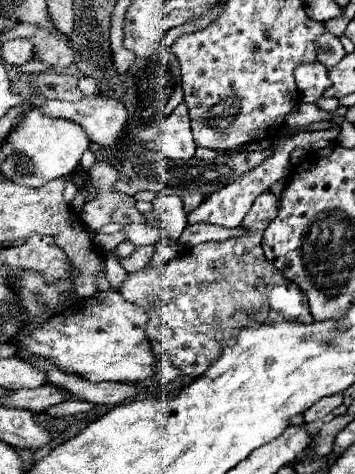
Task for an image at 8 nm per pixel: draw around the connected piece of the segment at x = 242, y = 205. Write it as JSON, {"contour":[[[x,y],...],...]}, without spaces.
{"contour":[[[339,126],[331,128],[331,130],[317,130],[317,132],[299,132],[299,134],[293,134],[293,136],[277,136],[269,148],[277,148],[277,152],[273,152],[273,156],[269,156],[269,160],[265,160],[265,164],[259,164],[257,168],[253,168],[253,172],[245,172],[245,176],[239,176],[233,184],[229,184],[227,188],[221,188],[217,192],[213,192],[213,196],[207,196],[195,210],[191,210],[187,214],[187,224],[193,226],[193,224],[217,224],[217,226],[225,226],[225,228],[237,228],[241,224],[241,220],[245,218],[247,210],[251,208],[253,200],[269,190],[269,186],[277,180],[283,180],[287,178],[289,174],[289,154],[293,148],[301,146],[305,150],[317,150],[317,148],[323,148],[323,146],[329,146],[335,142],[339,134]]]}

